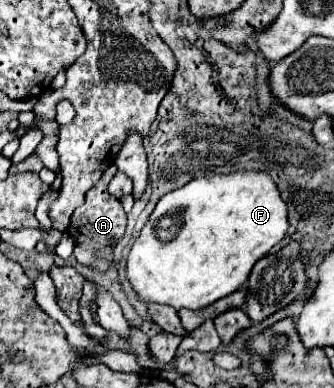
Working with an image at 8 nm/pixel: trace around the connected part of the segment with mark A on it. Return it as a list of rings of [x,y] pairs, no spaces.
[[[115,164],[104,170],[100,181],[88,191],[86,203],[70,217],[70,225],[68,225],[68,233],[74,239],[74,257],[76,257],[76,261],[80,265],[86,265],[86,267],[102,271],[102,273],[110,267],[112,257],[114,257],[114,247],[118,245],[118,241],[126,233],[126,213],[122,209],[122,203],[108,193],[108,185],[110,185],[110,181],[112,181],[116,172]]]

